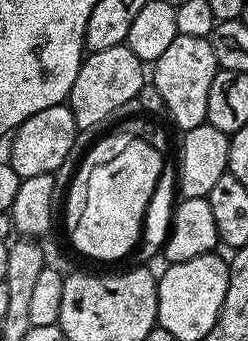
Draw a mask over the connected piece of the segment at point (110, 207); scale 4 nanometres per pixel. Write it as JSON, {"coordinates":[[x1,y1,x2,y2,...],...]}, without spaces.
{"coordinates":[[118,131,112,133,112,137,101,138,88,151,87,158,80,163,79,170,71,181,71,190,67,193,67,233,71,236,71,245,77,252,84,253,95,261,119,261,131,248,134,250,140,244,144,217,165,162,164,154,143,139]]}

